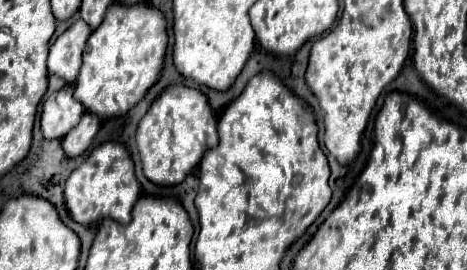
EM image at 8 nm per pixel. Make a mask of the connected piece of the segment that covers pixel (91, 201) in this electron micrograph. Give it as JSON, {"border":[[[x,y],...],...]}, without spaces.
{"border":[[[107,141],[97,145],[89,157],[69,175],[65,183],[65,205],[69,207],[69,215],[83,225],[97,225],[97,221],[105,219],[103,215],[119,221],[129,223],[131,209],[141,195],[141,185],[135,179],[133,161],[127,149],[121,143]]]}

